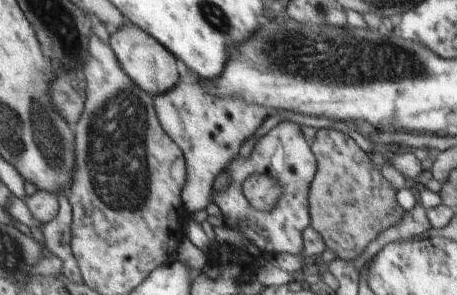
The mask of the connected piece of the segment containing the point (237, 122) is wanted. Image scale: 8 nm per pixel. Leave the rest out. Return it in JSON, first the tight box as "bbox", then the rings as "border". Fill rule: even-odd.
{"bbox":[154,70,266,214],"border":[[[192,70],[188,76],[180,76],[180,86],[154,96],[155,110],[163,129],[184,150],[188,181],[183,189],[183,201],[193,214],[210,202],[212,184],[216,176],[238,155],[238,150],[254,132],[262,126],[266,110],[244,104],[232,98],[216,98],[206,94],[200,80]]]}

